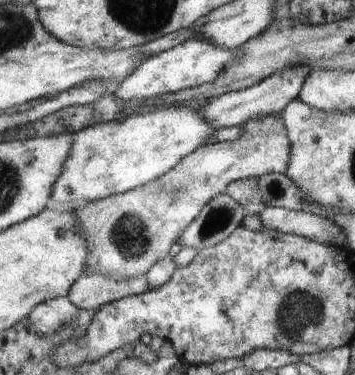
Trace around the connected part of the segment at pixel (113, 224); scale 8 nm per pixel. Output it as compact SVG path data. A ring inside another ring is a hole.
M283 112L249 120L240 128L241 135L236 140L200 147L182 159L170 172L151 183L109 196L107 199L75 206L73 211L79 218L83 236L87 238L87 244L91 245L90 259L87 260L83 274L88 277L108 275L117 281L147 276L156 263L170 254L170 248L181 240L184 231L201 215L204 207L218 195L226 193L232 183L268 173L285 173L288 170L291 161L291 142Z

